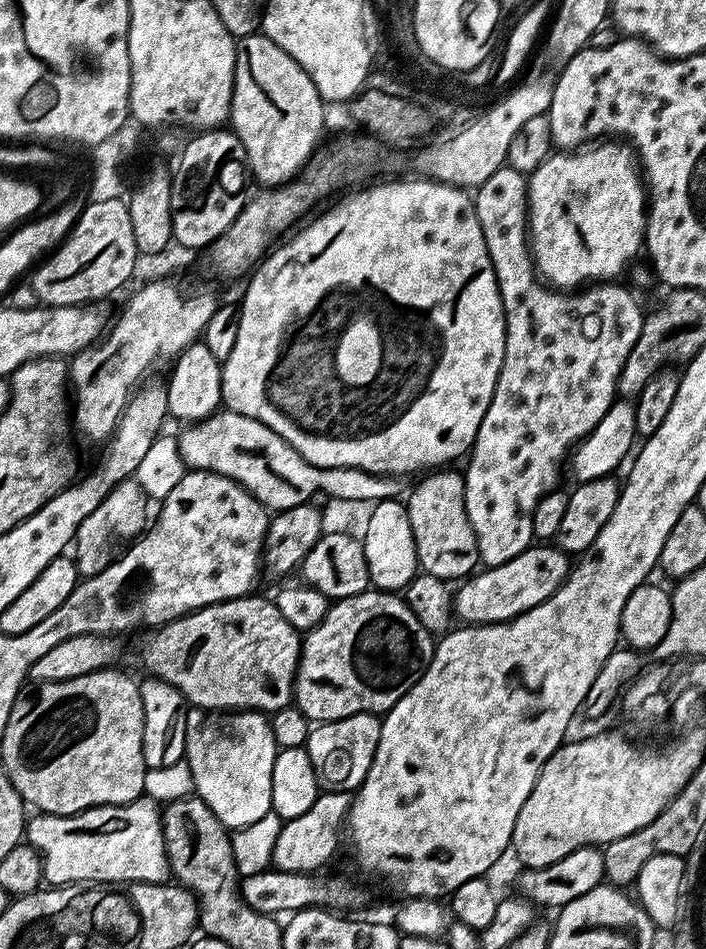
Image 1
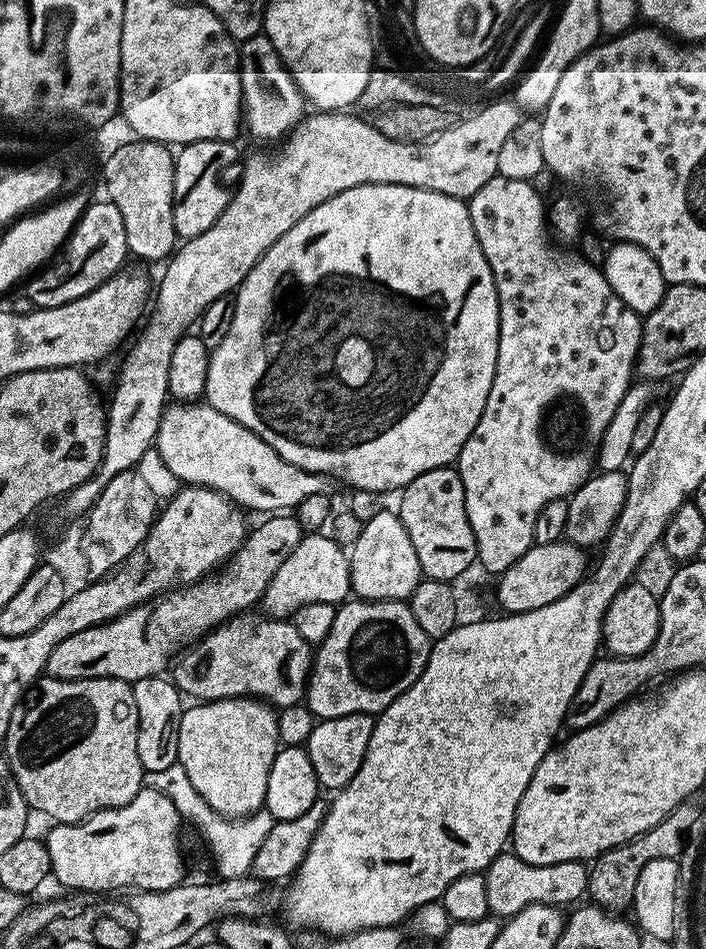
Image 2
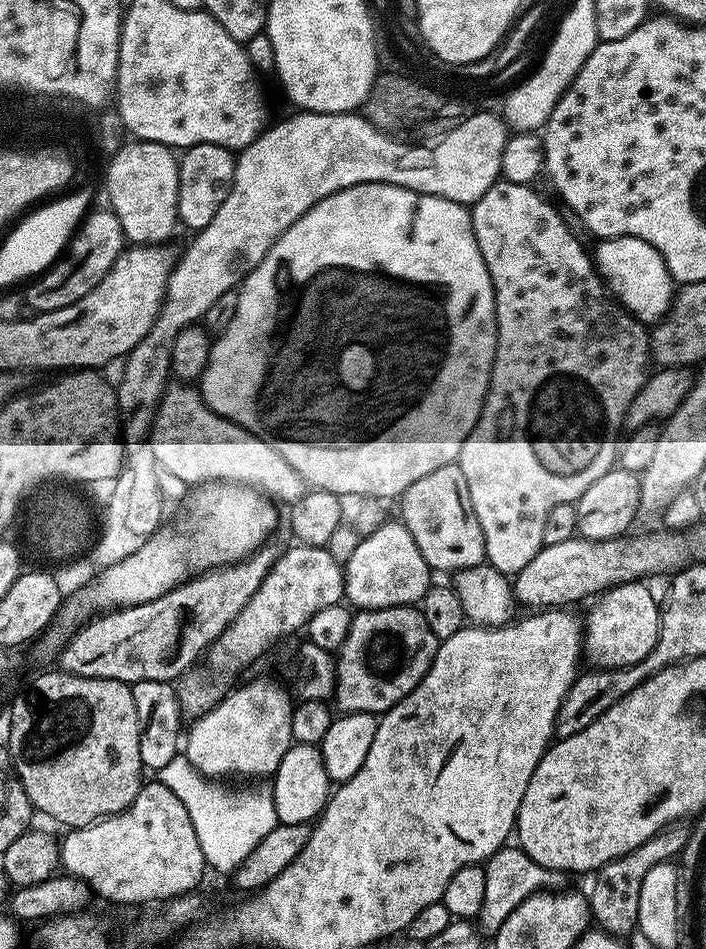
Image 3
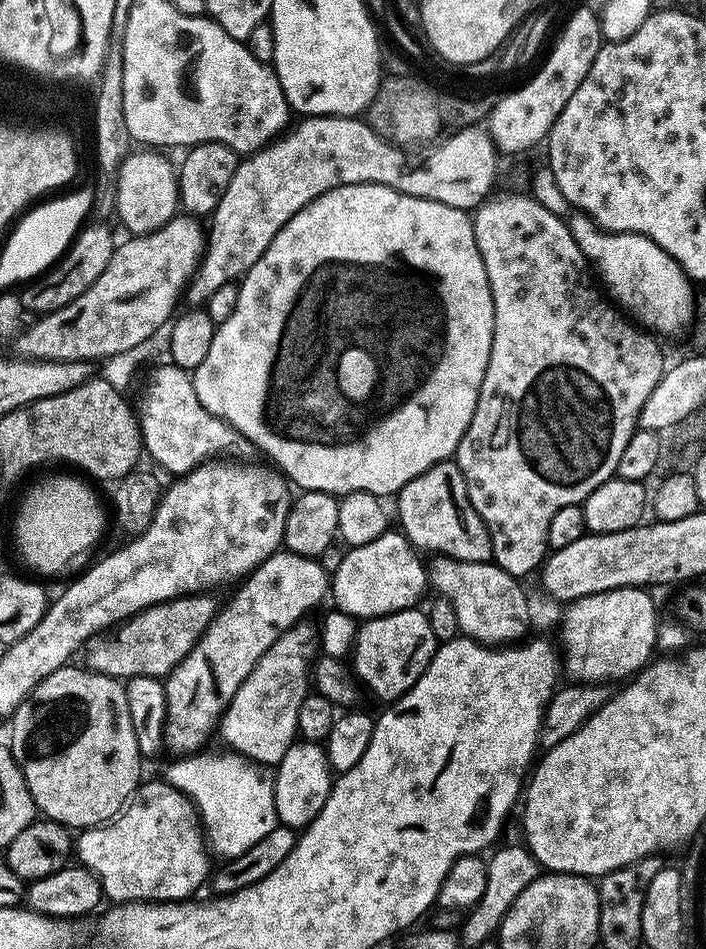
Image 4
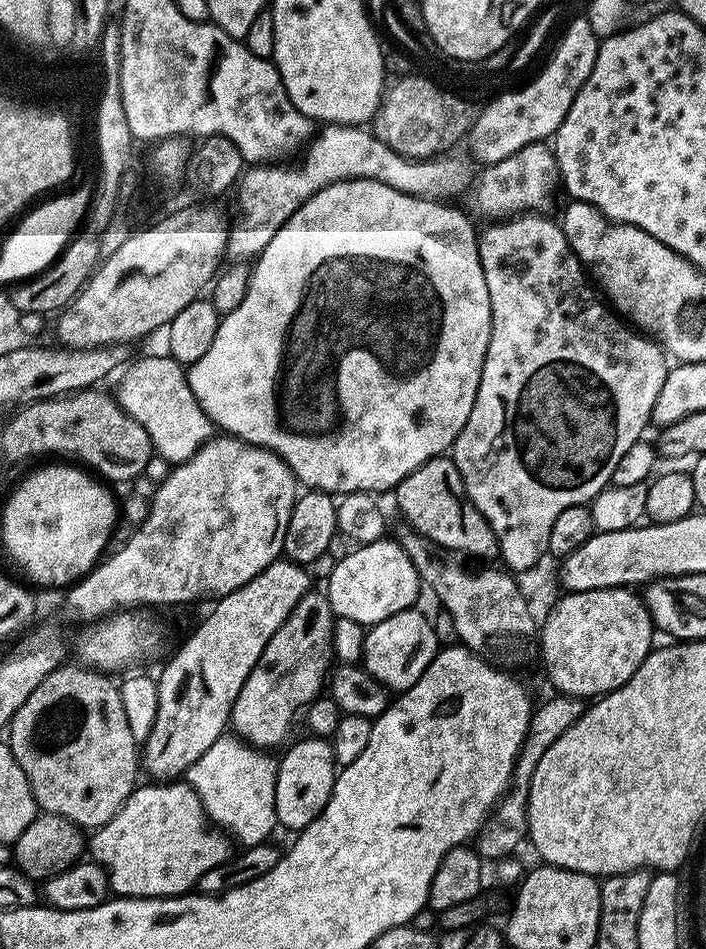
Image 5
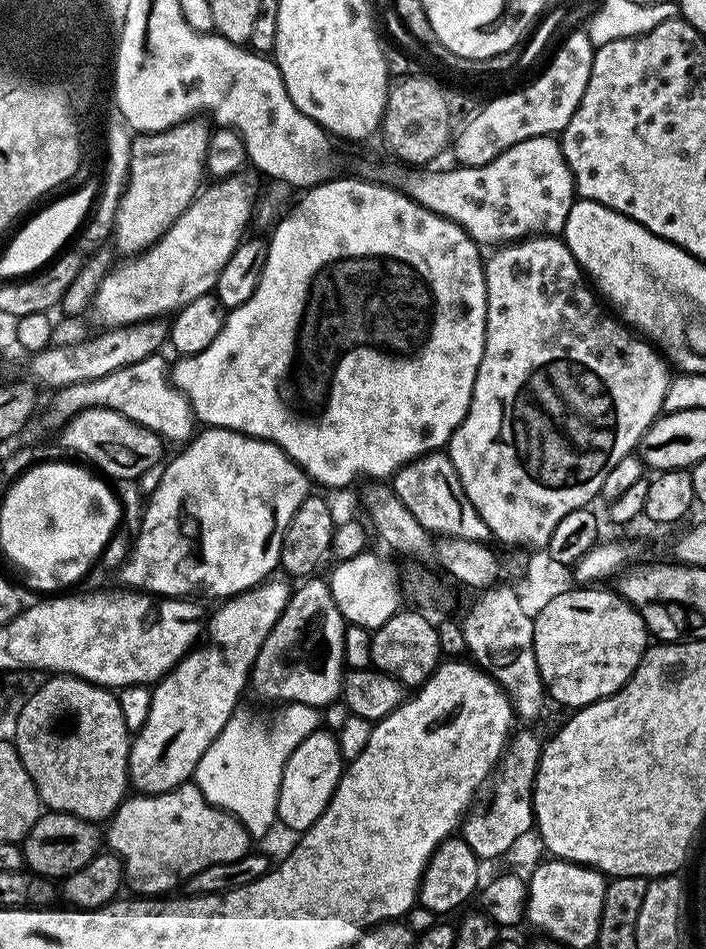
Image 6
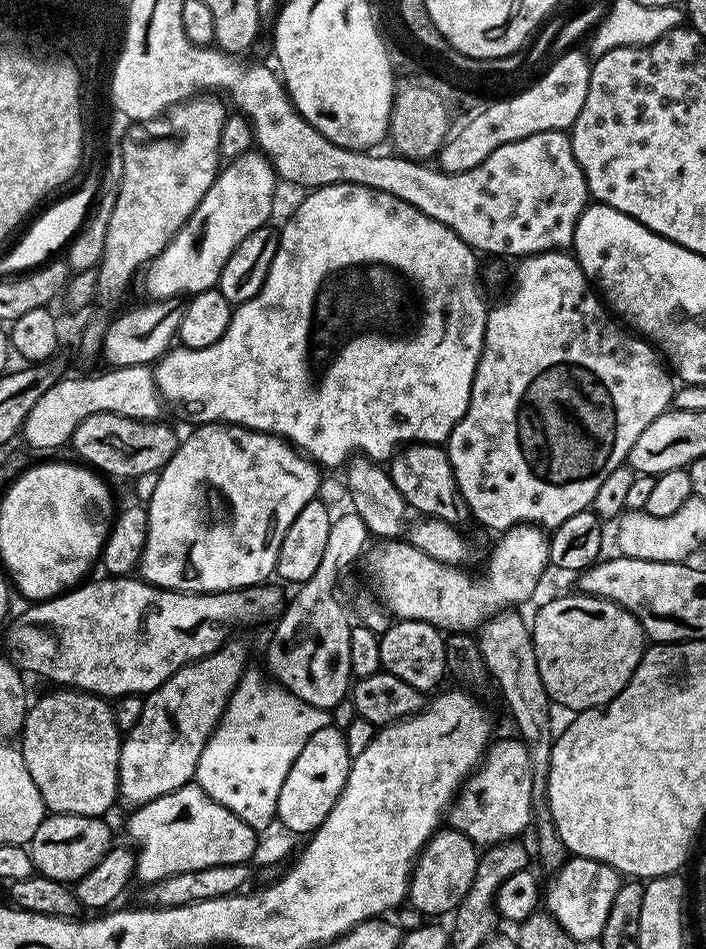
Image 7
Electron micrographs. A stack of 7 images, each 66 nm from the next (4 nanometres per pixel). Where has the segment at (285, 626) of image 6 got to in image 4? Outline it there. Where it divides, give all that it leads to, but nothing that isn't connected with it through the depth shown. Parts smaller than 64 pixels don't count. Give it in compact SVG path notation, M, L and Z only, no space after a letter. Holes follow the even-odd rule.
M301 622L294 625L294 627L290 630L286 630L285 632L283 632L280 637L278 637L274 642L274 646L270 646L270 650L266 650L266 654L262 654L262 658L258 661L258 663L255 664L254 670L252 670L250 674L247 675L246 680L242 682L242 686L240 686L235 692L234 698L224 709L224 712L222 713L218 721L218 730L220 728L220 734L223 740L230 747L232 747L229 749L232 749L237 755L240 755L245 759L248 759L249 761L252 761L253 763L256 763L260 766L269 766L268 764L272 764L271 766L276 766L279 765L280 759L282 759L282 757L286 754L286 750L292 747L294 741L297 739L298 736L297 728L299 726L299 707L302 706L304 697L309 695L310 692L310 660L308 664L308 647L311 646L312 639L314 639L315 641L317 639L317 636L317 629L315 627L314 629L312 629L311 626L308 625L308 622Z

